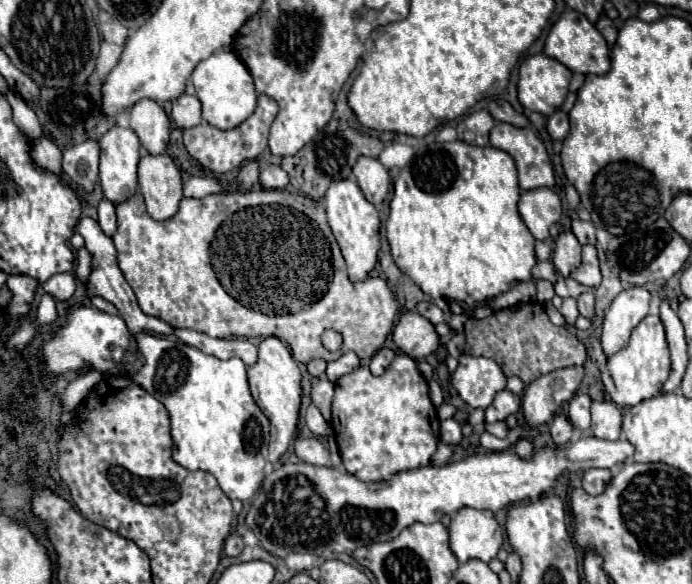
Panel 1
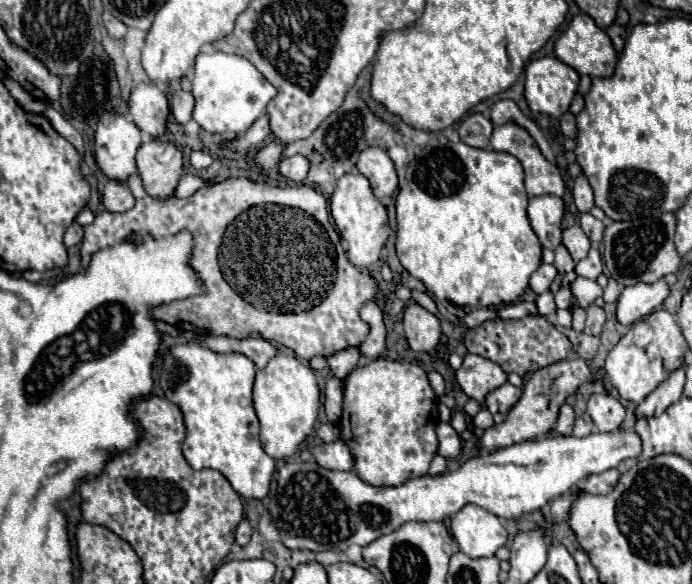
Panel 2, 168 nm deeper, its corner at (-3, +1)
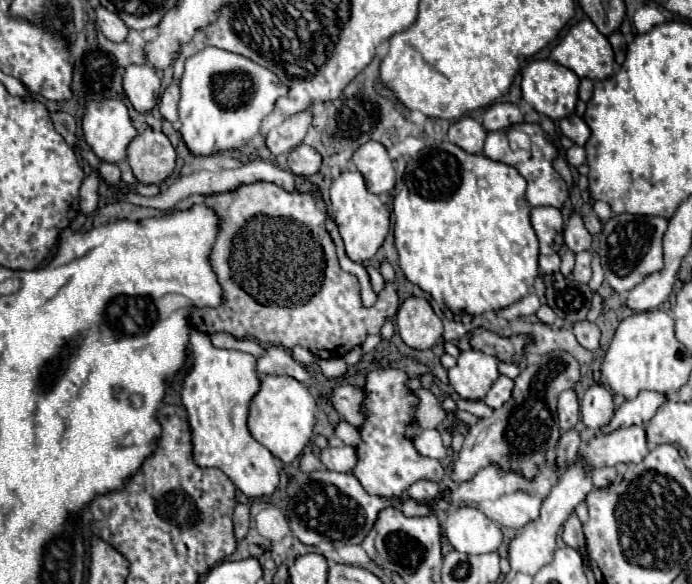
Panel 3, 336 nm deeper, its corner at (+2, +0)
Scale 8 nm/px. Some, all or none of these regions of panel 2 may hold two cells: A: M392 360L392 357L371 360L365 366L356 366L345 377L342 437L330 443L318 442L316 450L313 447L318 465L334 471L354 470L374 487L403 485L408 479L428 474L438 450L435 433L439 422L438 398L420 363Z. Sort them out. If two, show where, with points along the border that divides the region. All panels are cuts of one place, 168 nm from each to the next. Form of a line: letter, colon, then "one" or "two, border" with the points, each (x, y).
A: two, border (340, 439), (352, 455), (353, 469)

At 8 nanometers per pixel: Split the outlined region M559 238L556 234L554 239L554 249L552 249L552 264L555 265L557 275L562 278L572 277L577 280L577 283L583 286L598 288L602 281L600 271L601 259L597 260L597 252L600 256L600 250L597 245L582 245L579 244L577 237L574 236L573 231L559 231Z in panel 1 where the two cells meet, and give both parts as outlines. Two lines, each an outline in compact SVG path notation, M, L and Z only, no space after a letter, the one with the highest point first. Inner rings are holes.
M559 231L556 234L554 249L552 249L552 264L555 265L557 275L568 278L575 272L582 261L582 244L579 244L573 231Z
M582 245L581 264L570 275L570 277L577 280L577 283L583 284L583 286L592 286L592 288L600 286L602 281L600 263L602 260L597 260L597 252L600 256L600 250L597 245Z

